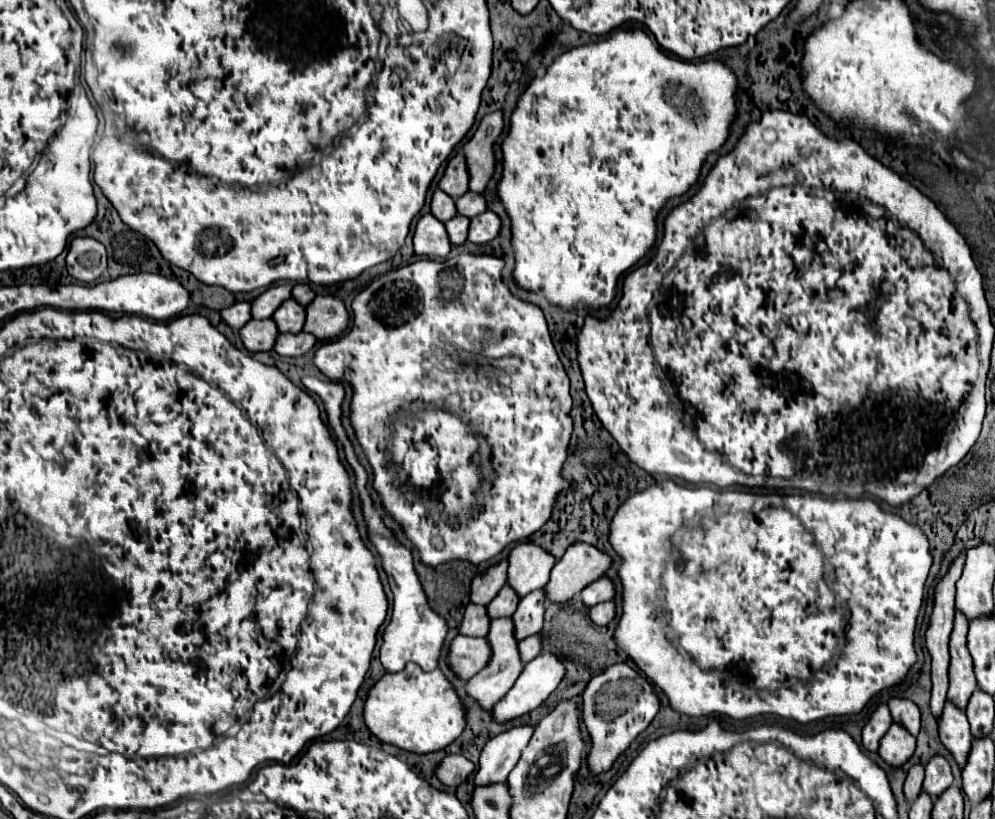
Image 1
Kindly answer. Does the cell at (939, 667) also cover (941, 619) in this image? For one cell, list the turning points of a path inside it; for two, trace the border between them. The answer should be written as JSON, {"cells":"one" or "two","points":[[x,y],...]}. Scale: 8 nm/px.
{"cells":"one","points":[[935,651]]}

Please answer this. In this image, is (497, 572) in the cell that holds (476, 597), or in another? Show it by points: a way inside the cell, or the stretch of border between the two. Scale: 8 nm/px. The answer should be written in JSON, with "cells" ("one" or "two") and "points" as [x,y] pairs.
{"cells":"one","points":[[485,584]]}

